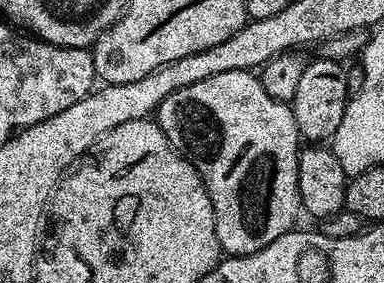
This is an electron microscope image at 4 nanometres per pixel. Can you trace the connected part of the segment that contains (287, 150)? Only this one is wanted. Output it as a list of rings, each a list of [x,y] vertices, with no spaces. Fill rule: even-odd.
[[[249,70],[220,72],[220,76],[180,88],[159,104],[156,121],[172,148],[200,172],[212,200],[218,244],[227,255],[255,254],[260,248],[268,248],[272,240],[295,229],[297,222],[294,221],[302,210],[298,187],[298,125],[287,103],[264,92],[257,73]]]

